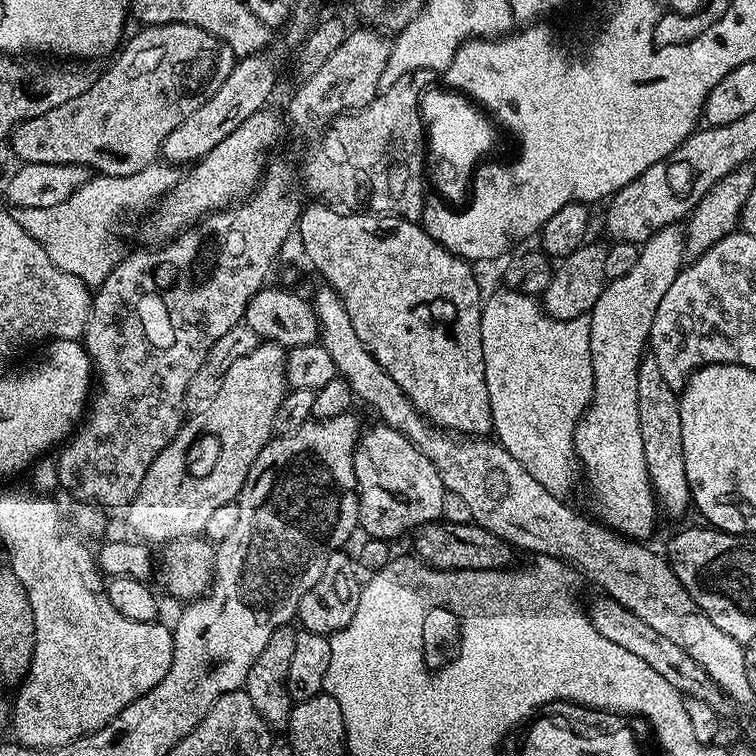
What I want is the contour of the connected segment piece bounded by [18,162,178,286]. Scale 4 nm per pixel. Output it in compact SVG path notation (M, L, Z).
M167 162L148 164L138 174L126 174L125 176L95 175L87 183L83 184L66 202L58 202L58 206L42 206L41 208L19 209L18 219L22 230L30 234L43 246L46 254L56 266L66 270L66 274L74 274L83 284L98 286L114 270L114 266L122 259L120 252L120 236L116 231L120 228L120 219L131 208L140 210L157 203L165 194L176 185L178 179L177 169Z

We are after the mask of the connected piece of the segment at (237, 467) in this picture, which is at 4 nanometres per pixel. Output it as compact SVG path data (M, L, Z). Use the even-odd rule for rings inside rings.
M260 342L254 350L250 350L250 354L242 354L233 360L230 370L226 370L222 378L216 399L220 402L240 400L240 413L221 403L207 408L202 415L193 415L189 424L188 421L181 423L175 438L161 450L154 462L150 462L140 489L126 505L125 512L128 513L124 520L133 532L129 533L141 541L159 546L189 536L200 536L214 510L239 497L250 474L250 466L254 466L258 454L262 454L269 440L273 439L274 418L285 391L286 350L281 344ZM207 423L212 424L211 431L219 437L220 453L214 470L205 476L197 476L190 474L188 452L192 444L209 431Z

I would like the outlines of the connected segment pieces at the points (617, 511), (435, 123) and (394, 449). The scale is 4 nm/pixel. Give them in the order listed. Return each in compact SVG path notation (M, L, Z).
M676 226L658 230L640 248L640 257L638 262L634 262L634 267L622 278L605 283L588 320L595 388L592 391L592 401L576 423L576 459L582 469L583 479L584 476L588 479L592 508L597 512L595 515L619 535L637 542L647 541L647 536L655 530L656 510L658 512L656 489L652 487L652 479L646 470L646 450L642 450L642 426L638 418L638 370L649 347L648 339L654 326L654 314L658 314L658 302L662 302L662 294L670 290L670 282L674 282L685 260L685 233Z
M446 88L425 89L420 96L420 118L425 124L425 175L435 192L450 204L463 203L483 154L493 150L498 136L495 123L461 93Z
M376 422L373 428L363 429L362 446L354 454L354 468L360 493L358 524L362 532L364 528L365 537L392 542L403 532L411 533L441 519L446 489L434 462L390 425Z

